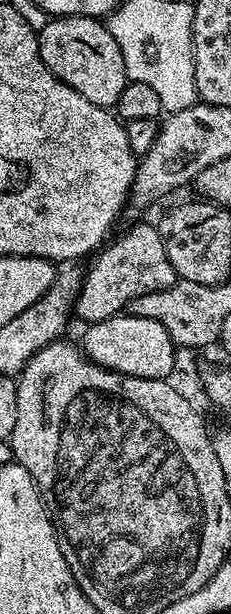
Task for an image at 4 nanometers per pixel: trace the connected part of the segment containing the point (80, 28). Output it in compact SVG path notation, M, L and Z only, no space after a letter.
M54 16L43 30L37 31L40 60L64 84L68 84L84 100L97 106L117 107L120 92L127 84L124 56L120 44L112 40L112 32L105 21L77 16Z

